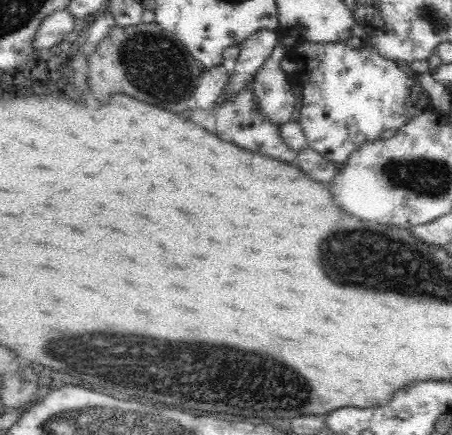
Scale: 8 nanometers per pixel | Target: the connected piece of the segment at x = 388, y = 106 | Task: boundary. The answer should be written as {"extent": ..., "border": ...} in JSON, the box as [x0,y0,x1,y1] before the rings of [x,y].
{"extent":[288,41,428,165],"border":[[[345,41],[296,43],[288,51],[288,58],[291,59],[292,62],[294,61],[298,66],[295,70],[296,74],[294,74],[294,76],[296,76],[296,78],[298,78],[298,82],[302,84],[303,105],[302,108],[300,108],[297,120],[304,131],[309,147],[313,148],[316,152],[319,152],[324,158],[326,158],[326,160],[330,160],[341,165],[345,163],[350,158],[350,155],[354,151],[357,151],[358,148],[380,139],[382,132],[386,132],[386,130],[398,130],[401,126],[404,126],[412,116],[416,116],[418,113],[424,113],[425,110],[428,110],[428,99],[424,100],[424,97],[420,95],[420,83],[414,79],[410,79],[409,76],[406,76],[404,72],[400,71],[395,62],[388,60],[384,56],[380,56],[380,54],[378,54],[370,44],[364,44],[360,49],[354,49],[346,45]]]}

